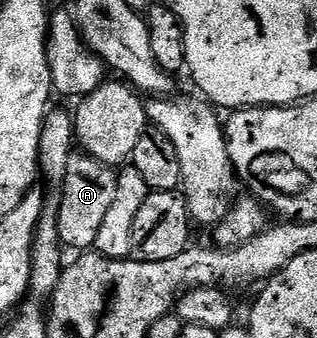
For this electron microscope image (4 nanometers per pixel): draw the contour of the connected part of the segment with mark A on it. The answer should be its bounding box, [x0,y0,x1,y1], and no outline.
[58,149,118,248]

